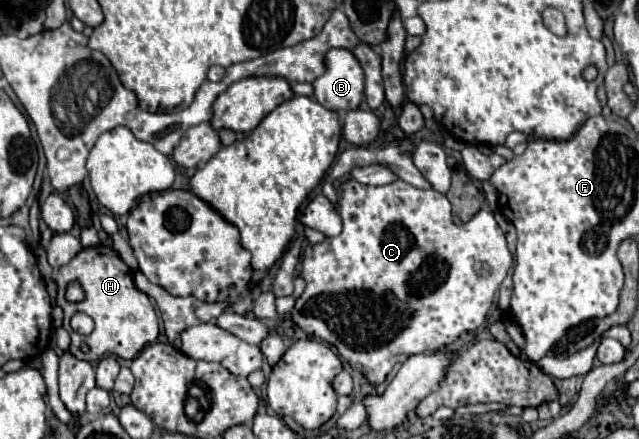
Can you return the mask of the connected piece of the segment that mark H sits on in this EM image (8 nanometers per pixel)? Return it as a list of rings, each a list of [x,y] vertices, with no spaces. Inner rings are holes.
[[[96,245],[82,249],[66,267],[60,267],[56,275],[58,283],[58,305],[64,309],[64,329],[72,337],[70,353],[78,359],[86,359],[90,363],[100,361],[106,355],[114,355],[120,359],[134,359],[148,343],[154,343],[158,337],[158,317],[154,307],[144,295],[136,289],[132,271],[126,267],[126,263],[118,257],[118,253],[112,247]],[[70,283],[80,283],[86,297],[84,301],[72,303],[66,299],[66,289]],[[76,311],[84,311],[94,319],[94,331],[90,335],[78,335],[70,327],[70,317]],[[80,345],[88,345],[90,351],[82,353]]]

